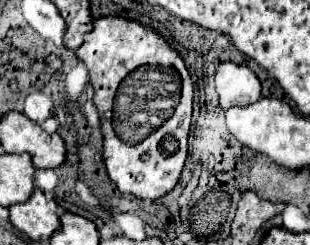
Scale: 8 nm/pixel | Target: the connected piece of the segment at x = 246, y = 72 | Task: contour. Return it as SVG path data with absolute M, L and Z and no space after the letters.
M223 62L215 74L215 86L221 106L247 106L261 98L261 82L247 66Z

